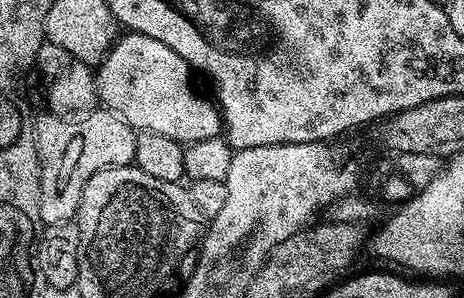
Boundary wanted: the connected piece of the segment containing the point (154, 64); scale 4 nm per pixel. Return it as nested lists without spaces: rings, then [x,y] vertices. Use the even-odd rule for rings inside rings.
[[[135,31],[122,33],[97,64],[98,98],[105,110],[114,111],[138,131],[164,133],[164,137],[172,137],[183,145],[219,138],[224,131],[221,110],[194,91],[190,75],[192,68],[156,37]]]

